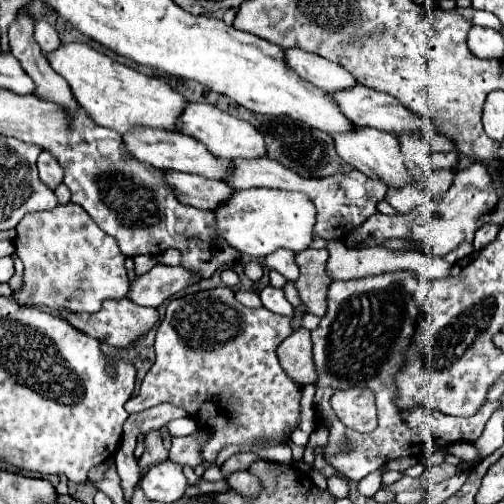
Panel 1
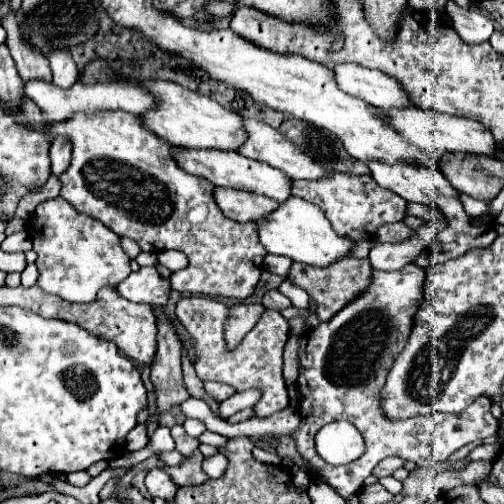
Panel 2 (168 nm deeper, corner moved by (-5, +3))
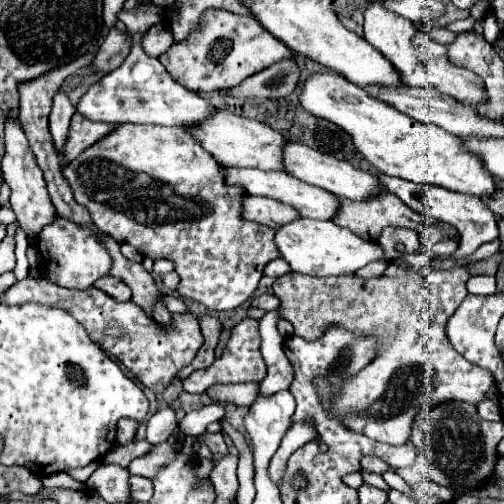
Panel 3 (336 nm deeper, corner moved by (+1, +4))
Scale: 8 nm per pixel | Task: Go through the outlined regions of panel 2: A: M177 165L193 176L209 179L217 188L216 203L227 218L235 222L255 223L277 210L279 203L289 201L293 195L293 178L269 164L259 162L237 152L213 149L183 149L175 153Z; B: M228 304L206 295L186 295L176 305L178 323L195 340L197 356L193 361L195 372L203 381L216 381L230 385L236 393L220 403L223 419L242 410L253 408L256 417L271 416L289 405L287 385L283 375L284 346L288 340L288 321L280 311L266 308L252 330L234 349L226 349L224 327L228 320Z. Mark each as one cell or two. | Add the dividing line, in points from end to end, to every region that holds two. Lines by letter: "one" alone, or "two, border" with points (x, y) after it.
A: two, border (217, 187), (225, 186), (260, 193), (272, 197), (278, 203)
B: two, border (236, 391), (249, 388), (258, 389), (261, 395), (252, 407)

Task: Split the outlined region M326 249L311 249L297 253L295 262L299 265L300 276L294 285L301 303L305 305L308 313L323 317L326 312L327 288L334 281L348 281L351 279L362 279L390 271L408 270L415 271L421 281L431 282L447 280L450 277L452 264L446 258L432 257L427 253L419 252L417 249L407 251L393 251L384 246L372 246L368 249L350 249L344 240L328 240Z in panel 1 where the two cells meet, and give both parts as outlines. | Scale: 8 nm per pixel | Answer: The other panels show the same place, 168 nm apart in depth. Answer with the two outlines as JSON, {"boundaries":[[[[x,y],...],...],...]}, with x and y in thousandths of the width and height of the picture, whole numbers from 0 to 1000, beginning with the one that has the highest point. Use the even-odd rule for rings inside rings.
{"boundaries":[[[[651,476],[647,496],[651,498],[645,536],[653,552],[663,558],[690,558],[696,554],[718,554],[774,538],[810,536],[823,538],[835,558],[855,560],[887,556],[893,550],[897,524],[885,512],[857,510],[847,502],[831,500],[827,494],[808,498],[780,498],[762,488],[738,488],[730,494],[694,494],[683,476]]],[[[609,492],[589,502],[585,514],[595,534],[595,548],[583,560],[593,593],[611,621],[633,631],[647,619],[649,571],[659,562],[659,552],[651,550],[645,536],[649,512],[647,494]]]]}

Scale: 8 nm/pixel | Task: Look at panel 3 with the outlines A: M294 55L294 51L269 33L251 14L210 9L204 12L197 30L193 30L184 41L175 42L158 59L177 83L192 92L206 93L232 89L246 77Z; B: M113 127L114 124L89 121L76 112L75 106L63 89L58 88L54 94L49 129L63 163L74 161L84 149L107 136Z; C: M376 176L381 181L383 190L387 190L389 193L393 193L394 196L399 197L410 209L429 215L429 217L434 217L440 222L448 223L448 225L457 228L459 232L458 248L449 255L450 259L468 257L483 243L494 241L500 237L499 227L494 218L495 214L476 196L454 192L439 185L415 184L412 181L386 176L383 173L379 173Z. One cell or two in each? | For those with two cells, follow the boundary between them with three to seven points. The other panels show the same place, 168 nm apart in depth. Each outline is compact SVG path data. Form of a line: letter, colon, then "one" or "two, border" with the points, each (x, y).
A: one
B: two, border (75, 111), (69, 120), (65, 140), (60, 146), (60, 152)
C: one

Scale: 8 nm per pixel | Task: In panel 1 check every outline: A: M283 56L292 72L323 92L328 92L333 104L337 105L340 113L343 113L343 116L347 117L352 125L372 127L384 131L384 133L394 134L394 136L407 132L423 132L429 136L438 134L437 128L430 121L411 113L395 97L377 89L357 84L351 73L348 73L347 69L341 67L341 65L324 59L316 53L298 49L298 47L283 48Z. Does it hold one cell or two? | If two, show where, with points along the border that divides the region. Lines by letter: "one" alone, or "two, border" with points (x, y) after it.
A: two, border (356, 84), (342, 88), (328, 92)

